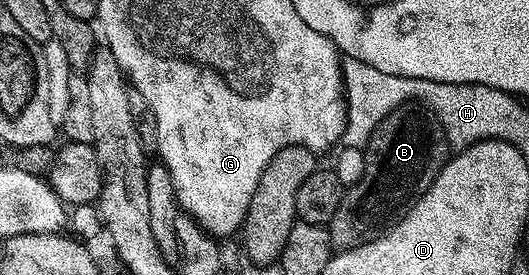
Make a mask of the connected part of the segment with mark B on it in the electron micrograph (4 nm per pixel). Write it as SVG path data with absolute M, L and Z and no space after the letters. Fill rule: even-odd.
M420 101L397 107L384 121L373 130L372 137L365 144L365 168L363 177L354 187L348 188L341 196L339 209L335 209L335 217L327 224L329 236L337 251L355 249L359 245L367 245L375 241L380 235L385 235L398 221L408 213L427 193L427 189L435 181L435 177L445 167L451 155L445 130L441 127L437 115L429 107Z

